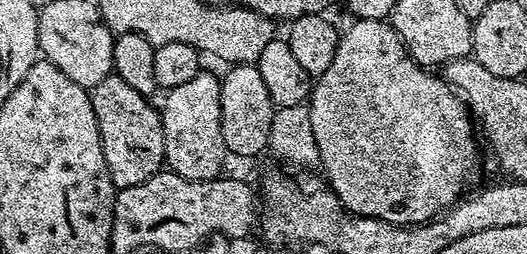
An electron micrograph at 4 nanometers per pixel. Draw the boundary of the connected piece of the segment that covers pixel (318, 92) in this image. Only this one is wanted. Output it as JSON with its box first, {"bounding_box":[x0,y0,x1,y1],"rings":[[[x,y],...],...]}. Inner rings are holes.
{"bounding_box":[306,20,480,226],"rings":[[[356,20],[351,24],[353,26],[348,31],[345,29],[341,33],[338,52],[334,52],[334,61],[330,63],[330,68],[326,68],[324,74],[315,79],[312,97],[306,103],[310,112],[310,124],[314,127],[314,142],[318,144],[318,152],[320,153],[319,165],[324,166],[325,172],[328,173],[327,185],[336,193],[345,210],[353,216],[377,218],[399,226],[417,226],[423,222],[431,222],[433,218],[441,217],[445,210],[451,210],[461,201],[462,195],[465,193],[464,185],[471,180],[472,173],[476,170],[476,161],[480,158],[480,150],[476,147],[478,130],[474,125],[470,107],[439,73],[420,66],[408,54],[408,49],[404,47],[404,41],[400,39],[398,32],[387,21]],[[392,186],[396,186],[397,202],[395,196],[392,195]]]}

